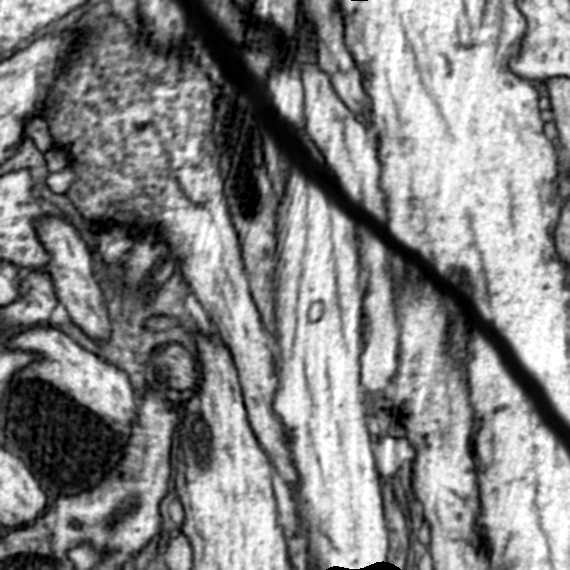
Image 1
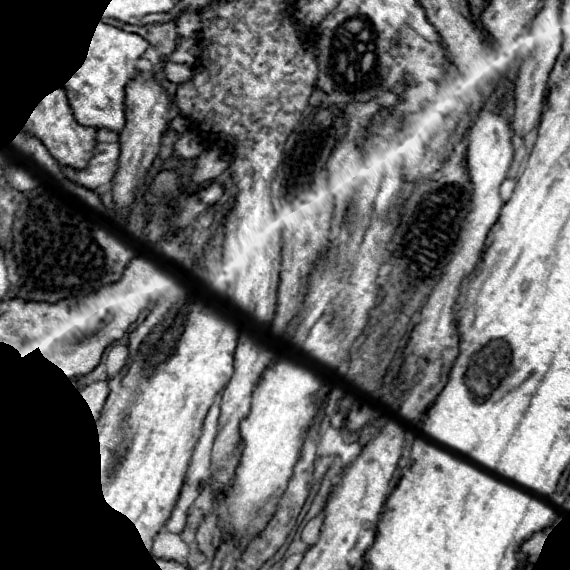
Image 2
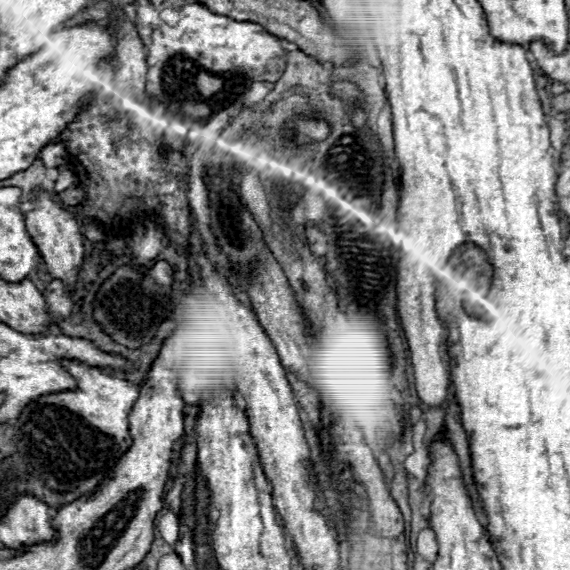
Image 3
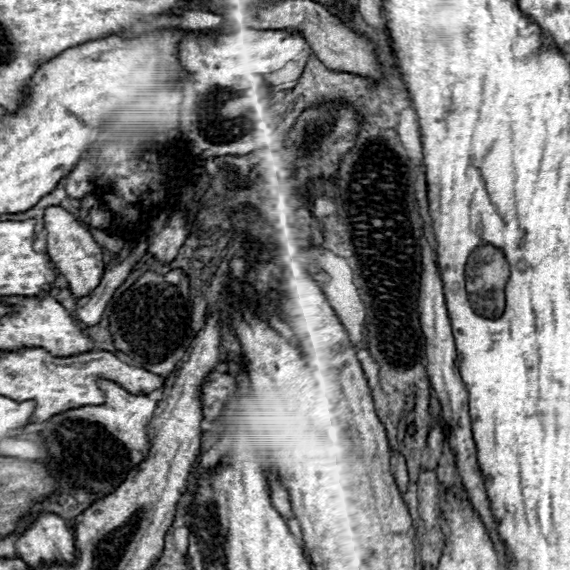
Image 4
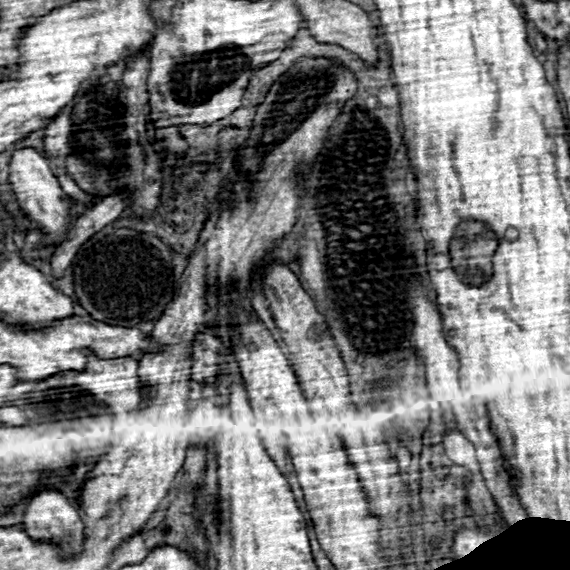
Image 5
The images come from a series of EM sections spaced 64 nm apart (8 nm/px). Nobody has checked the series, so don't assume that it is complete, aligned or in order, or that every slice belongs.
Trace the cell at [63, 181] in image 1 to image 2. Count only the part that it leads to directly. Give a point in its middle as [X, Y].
[179, 73]

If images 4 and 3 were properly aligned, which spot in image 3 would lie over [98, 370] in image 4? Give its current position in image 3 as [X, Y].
[76, 357]

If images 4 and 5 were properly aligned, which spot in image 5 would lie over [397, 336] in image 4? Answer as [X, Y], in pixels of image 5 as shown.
[374, 319]

